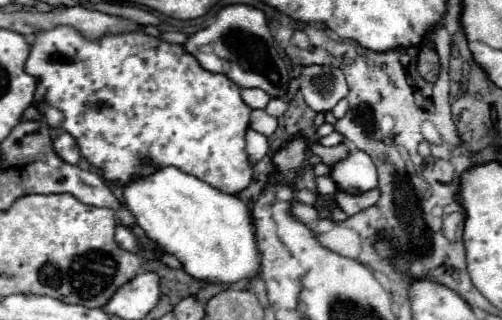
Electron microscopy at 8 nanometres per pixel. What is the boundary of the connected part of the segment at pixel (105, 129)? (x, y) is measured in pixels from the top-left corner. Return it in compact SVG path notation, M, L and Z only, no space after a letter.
M56 26L52 30L46 32L38 32L36 40L32 44L30 50L30 58L26 62L26 72L30 76L38 78L38 88L36 88L36 108L44 114L46 122L50 128L62 128L68 134L74 136L76 144L80 146L82 156L96 168L104 170L104 178L116 184L124 184L134 176L144 176L152 172L152 166L142 166L142 160L152 160L156 166L176 166L178 170L192 174L196 178L200 178L202 182L210 184L212 188L224 192L224 194L238 194L242 192L250 180L252 180L252 166L244 154L244 134L246 134L246 126L248 126L248 118L250 118L250 108L242 102L240 98L240 86L234 84L230 78L226 78L224 74L212 74L206 72L204 68L200 68L200 64L196 62L194 56L186 54L182 50L180 44L166 44L158 38L146 36L142 32L128 32L128 34L116 34L116 36L104 36L100 40L86 40L82 38L74 28L70 26Z

